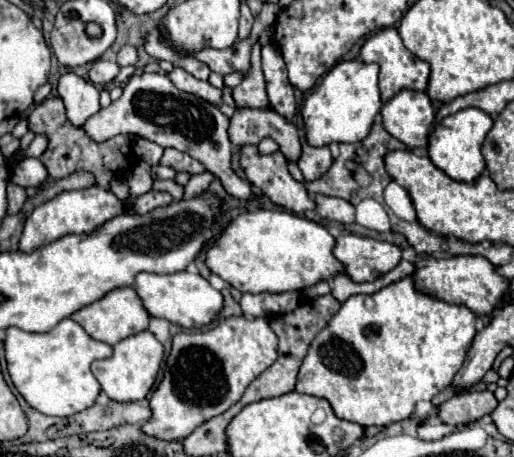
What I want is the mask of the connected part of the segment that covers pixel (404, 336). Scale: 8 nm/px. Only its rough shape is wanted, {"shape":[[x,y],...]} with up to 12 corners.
{"shape":[[404,277],[354,295],[310,343],[296,391],[384,427],[452,383],[464,305]]}

